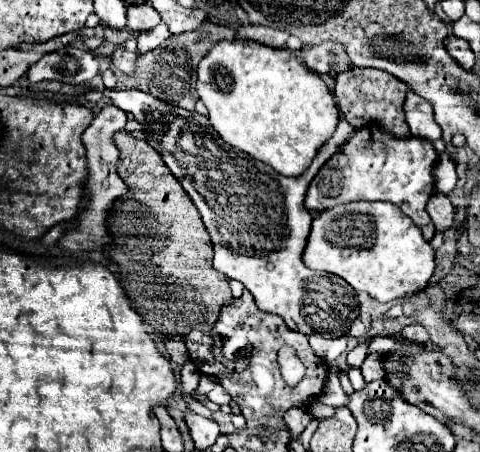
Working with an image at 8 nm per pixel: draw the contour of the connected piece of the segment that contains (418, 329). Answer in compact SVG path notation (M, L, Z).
M411 324L411 326L405 326L401 330L401 336L411 340L411 342L429 342L429 336L427 336L427 330L421 326L421 324Z

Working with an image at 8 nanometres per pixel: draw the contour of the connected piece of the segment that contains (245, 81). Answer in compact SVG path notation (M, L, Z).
M219 40L219 42L215 42L213 48L203 56L203 60L201 60L199 66L197 66L197 94L199 94L199 98L203 100L203 104L207 106L207 110L209 110L211 126L219 132L219 136L221 136L229 146L233 146L233 148L237 148L237 150L249 154L251 158L255 158L255 160L259 160L259 162L269 164L271 168L275 168L275 172L279 172L279 174L283 174L283 176L299 176L299 174L303 174L303 172L309 168L311 160L315 158L317 150L327 142L327 138L333 134L333 130L335 130L335 126L337 126L337 122L339 122L339 108L337 108L337 104L335 104L335 98L333 98L333 94L331 94L327 82L325 82L319 74L311 72L291 50L285 50L285 48L271 48L271 46L259 44L259 42L255 42L255 40Z

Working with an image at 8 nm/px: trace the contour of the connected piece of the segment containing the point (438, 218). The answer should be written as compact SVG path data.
M437 192L435 198L429 200L429 202L431 202L431 204L427 204L427 212L429 212L435 228L437 228L439 232L447 230L447 228L453 224L453 216L455 216L455 208L453 208L451 200L449 200L445 194Z

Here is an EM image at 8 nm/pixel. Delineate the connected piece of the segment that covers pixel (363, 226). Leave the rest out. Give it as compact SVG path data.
M363 202L361 212L351 212L347 206L337 206L329 208L327 212L319 212L311 224L307 248L303 250L303 262L311 270L341 276L357 292L367 292L371 298L379 302L389 302L427 286L435 270L435 250L429 242L423 240L413 220L409 216L403 216L403 212L399 212L399 208L395 208L391 202Z

